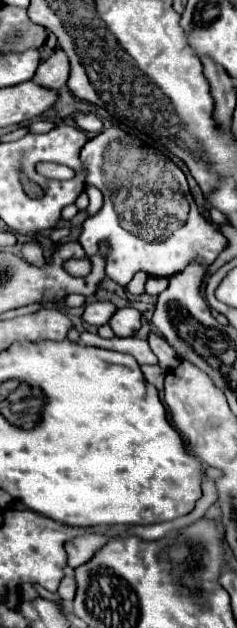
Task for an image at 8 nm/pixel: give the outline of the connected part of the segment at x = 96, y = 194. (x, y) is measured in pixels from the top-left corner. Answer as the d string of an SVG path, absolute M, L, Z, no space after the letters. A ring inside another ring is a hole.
M87 186L85 192L89 194L89 208L87 208L87 214L93 216L93 214L103 206L103 194L101 194L101 190L97 190L95 186Z

